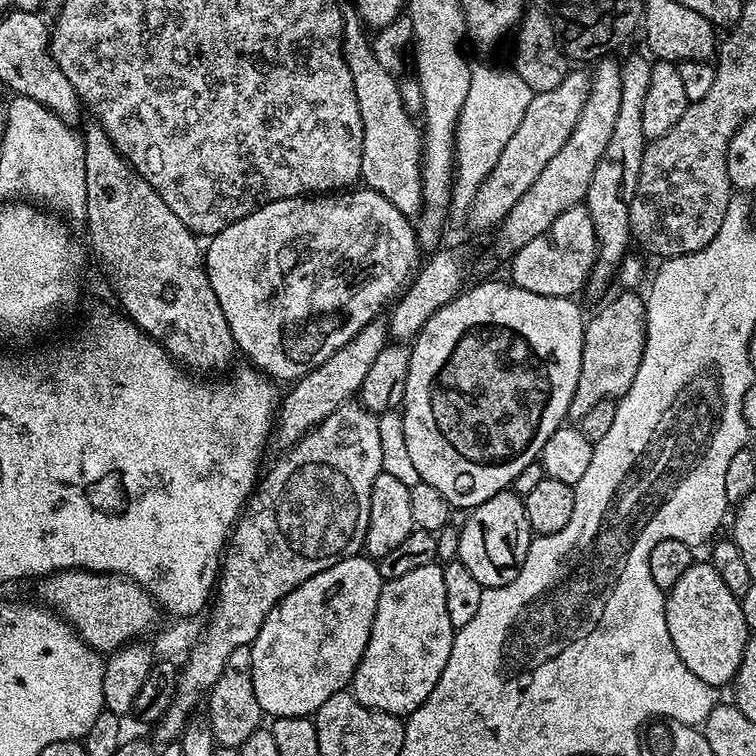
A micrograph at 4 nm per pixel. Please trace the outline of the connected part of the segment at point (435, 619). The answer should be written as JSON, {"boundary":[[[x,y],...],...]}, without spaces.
{"boundary":[[[439,563],[418,566],[418,570],[410,570],[410,574],[402,574],[402,578],[384,581],[382,594],[378,594],[378,610],[374,614],[374,626],[370,630],[370,640],[366,642],[366,650],[352,675],[350,685],[352,695],[358,698],[358,702],[362,702],[362,706],[370,706],[374,710],[385,712],[391,716],[401,718],[411,716],[414,710],[418,710],[418,706],[422,706],[422,702],[426,702],[426,698],[430,698],[434,686],[438,686],[438,678],[442,678],[442,670],[446,670],[446,662],[450,659],[453,635],[454,629],[450,622],[450,613],[446,610],[446,578],[444,577],[443,567]]]}

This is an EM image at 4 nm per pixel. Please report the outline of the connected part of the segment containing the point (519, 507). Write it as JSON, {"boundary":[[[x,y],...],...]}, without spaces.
{"boundary":[[[512,490],[494,494],[486,502],[467,513],[460,528],[460,552],[458,558],[478,578],[483,588],[506,586],[518,578],[526,550],[530,550],[534,533],[526,518],[524,501]]]}

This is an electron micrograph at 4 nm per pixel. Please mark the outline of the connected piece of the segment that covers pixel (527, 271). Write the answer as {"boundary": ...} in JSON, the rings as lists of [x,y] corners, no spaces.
{"boundary":[[[576,205],[568,211],[564,211],[552,224],[549,231],[538,234],[534,242],[526,242],[522,250],[518,250],[510,261],[512,267],[511,283],[522,290],[530,290],[530,294],[542,294],[543,296],[567,296],[575,297],[579,288],[583,289],[588,283],[588,275],[596,264],[596,231],[593,220],[589,216],[587,207]]]}

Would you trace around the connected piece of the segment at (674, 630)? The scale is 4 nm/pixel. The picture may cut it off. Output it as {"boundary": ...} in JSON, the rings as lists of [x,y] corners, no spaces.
{"boundary":[[[711,562],[692,563],[686,574],[682,574],[682,578],[678,578],[678,582],[674,582],[674,586],[667,589],[664,605],[666,630],[670,630],[674,650],[678,650],[678,658],[686,662],[686,670],[691,670],[696,677],[702,678],[702,682],[718,690],[723,689],[723,684],[731,685],[736,679],[736,671],[742,662],[742,654],[745,646],[748,645],[750,633],[746,626],[746,618],[742,618],[740,598],[730,594],[730,589],[726,586],[726,582],[722,582],[718,570],[714,570]]]}

